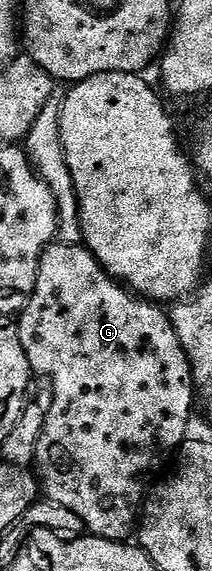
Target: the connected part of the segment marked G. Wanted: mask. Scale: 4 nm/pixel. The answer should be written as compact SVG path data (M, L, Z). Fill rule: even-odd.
M55 243L42 256L38 283L32 296L27 300L25 309L17 318L16 324L20 343L28 355L31 374L38 376L39 373L40 376L47 377L51 385L49 388L52 390L50 414L44 431L40 435L40 443L36 443L33 464L41 488L49 500L68 507L68 511L75 513L93 536L103 537L109 541L125 542L129 538L126 536L133 529L135 532L136 522L139 520L140 510L144 505L142 496L146 493L146 484L153 479L154 472L169 459L170 452L172 452L172 457L182 442L187 440L186 428L190 425L190 412L194 409L196 390L193 371L190 367L190 360L185 355L184 347L181 346L180 339L177 338L176 331L173 329L173 323L170 322L170 314L161 304L139 299L125 284L111 277L89 249L82 245Z

